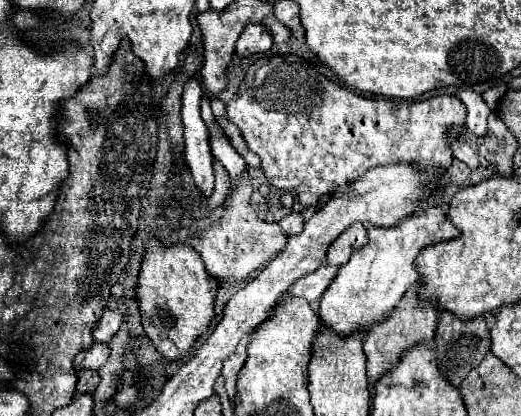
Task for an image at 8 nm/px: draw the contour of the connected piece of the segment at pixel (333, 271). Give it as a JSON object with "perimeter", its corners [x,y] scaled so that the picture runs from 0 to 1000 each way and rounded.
{"perimeter":[[[616,637],[608,651],[601,651],[597,661],[578,666],[574,675],[566,675],[551,709],[559,714],[582,714],[593,728],[608,728],[620,709],[620,700],[628,695],[628,685],[635,680],[635,671],[643,671],[651,642],[635,642],[635,637]]]}

